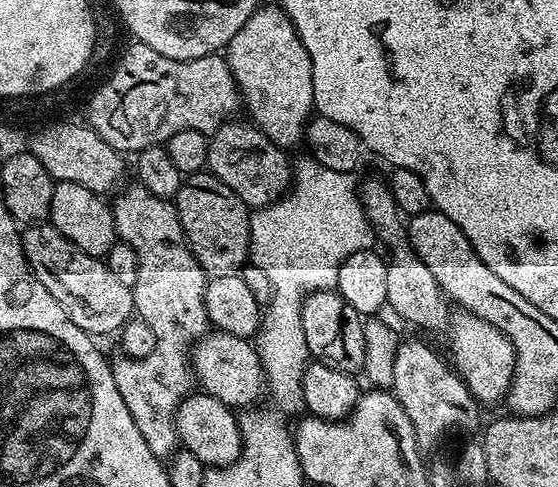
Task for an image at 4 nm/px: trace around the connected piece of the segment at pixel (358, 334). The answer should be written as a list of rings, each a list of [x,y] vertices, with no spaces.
[[[336,290],[311,292],[301,303],[303,338],[310,357],[331,370],[360,373],[364,366],[364,330],[366,321]]]

